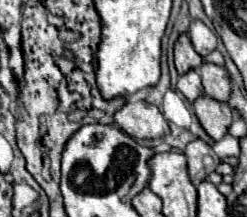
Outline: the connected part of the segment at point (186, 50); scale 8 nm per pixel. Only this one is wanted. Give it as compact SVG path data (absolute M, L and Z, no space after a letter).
M186 33L180 35L174 45L174 63L180 75L184 75L188 69L196 69L202 65L202 57L194 51L190 37Z

